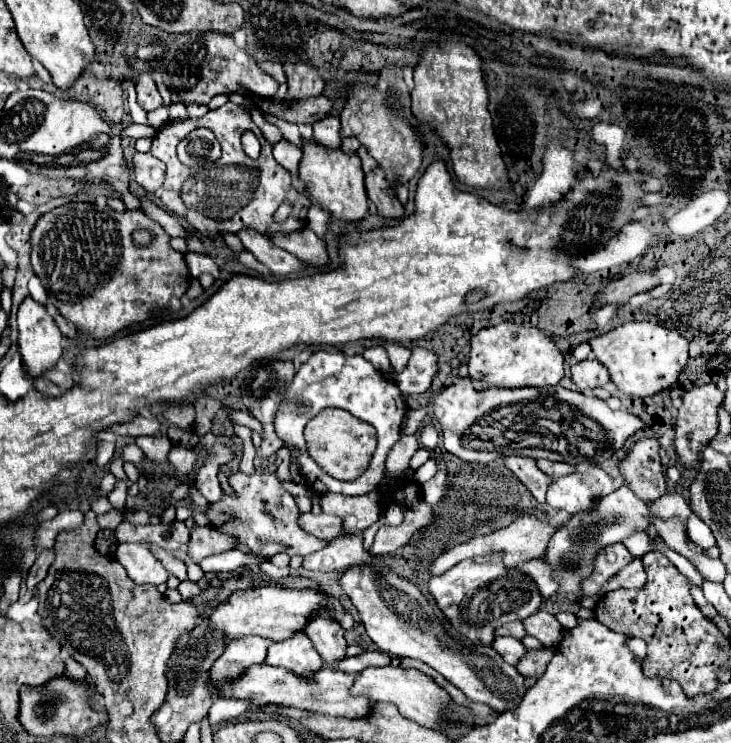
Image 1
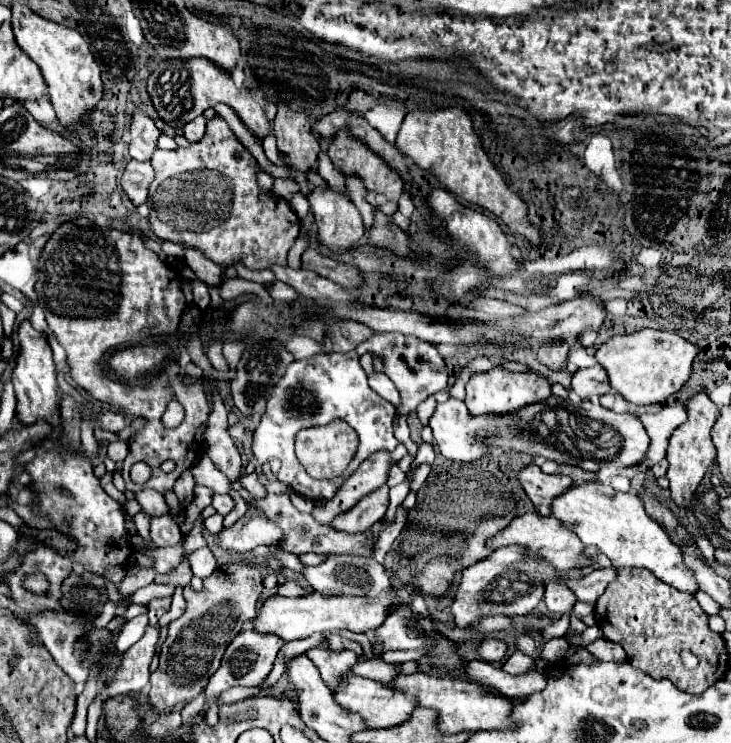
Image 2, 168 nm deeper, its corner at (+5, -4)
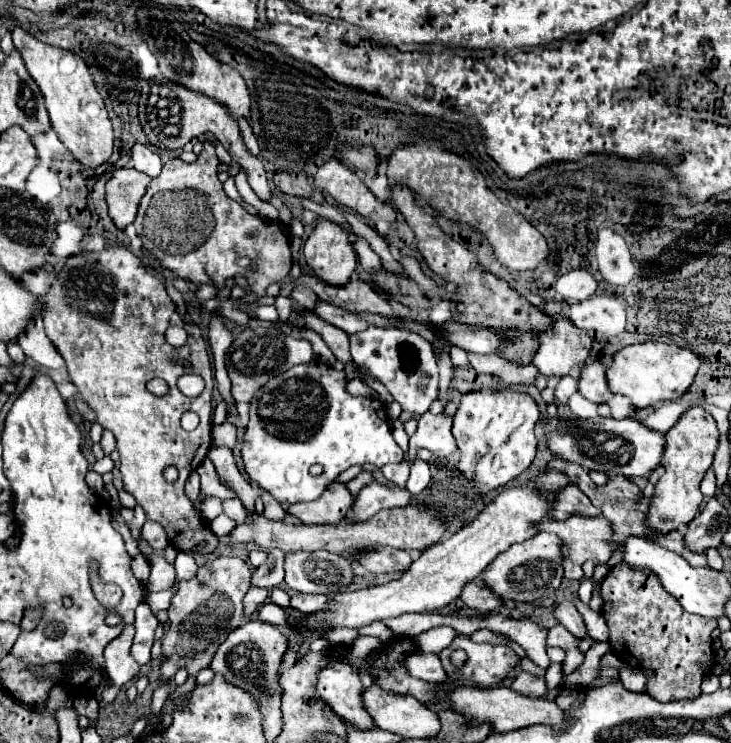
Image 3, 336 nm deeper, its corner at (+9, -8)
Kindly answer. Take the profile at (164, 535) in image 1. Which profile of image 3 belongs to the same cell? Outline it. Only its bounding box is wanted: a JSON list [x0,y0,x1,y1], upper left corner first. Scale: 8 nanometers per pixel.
[142,521,170,549]

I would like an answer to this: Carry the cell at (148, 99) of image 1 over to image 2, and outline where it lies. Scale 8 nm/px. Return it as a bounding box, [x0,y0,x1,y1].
[130,109,160,161]

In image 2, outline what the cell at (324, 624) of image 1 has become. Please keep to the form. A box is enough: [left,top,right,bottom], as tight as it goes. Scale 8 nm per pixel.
[306,647,358,691]

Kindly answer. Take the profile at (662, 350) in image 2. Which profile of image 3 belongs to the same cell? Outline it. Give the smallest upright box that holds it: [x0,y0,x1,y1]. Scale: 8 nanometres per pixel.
[606,341,700,407]

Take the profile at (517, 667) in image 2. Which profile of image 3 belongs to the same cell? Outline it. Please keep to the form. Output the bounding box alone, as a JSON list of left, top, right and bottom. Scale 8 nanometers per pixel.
[510,671,546,697]

